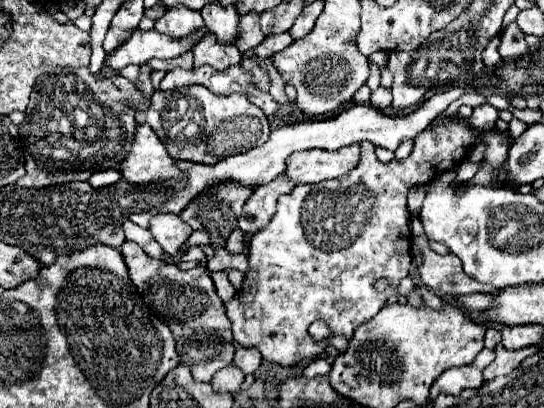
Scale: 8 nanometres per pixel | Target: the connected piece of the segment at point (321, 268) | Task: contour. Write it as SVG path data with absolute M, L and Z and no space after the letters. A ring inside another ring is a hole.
M444 120L442 126L428 128L416 138L416 146L412 154L404 160L380 162L374 154L374 146L370 142L362 142L360 164L350 176L342 180L326 180L320 184L298 184L290 194L278 198L276 214L266 228L256 232L248 246L248 264L250 272L242 282L242 290L234 296L234 302L226 306L226 314L232 322L232 336L244 348L256 348L262 354L262 360L278 364L278 366L294 366L302 360L316 358L330 344L338 352L348 348L348 342L354 330L370 320L388 300L388 296L396 294L396 288L402 278L408 276L412 254L410 254L410 230L408 230L408 208L406 208L406 190L410 186L428 184L438 178L442 172L450 168L458 168L460 160L470 152L470 148L478 142L486 142L488 150L484 160L492 166L502 166L506 160L506 152L510 148L510 138L500 132L484 132L482 136L468 128L466 122ZM388 278L390 286L384 292L376 292L372 288L374 280ZM314 320L324 320L332 332L328 340L314 340L308 334L308 326Z

